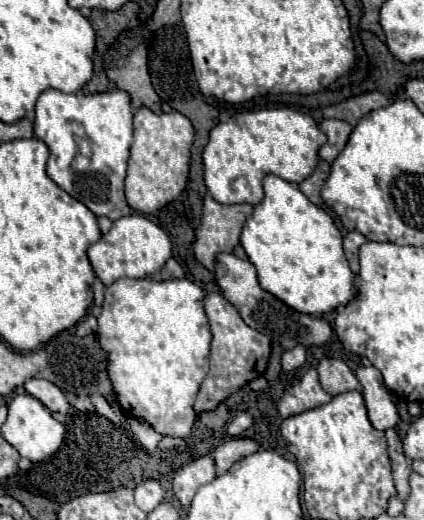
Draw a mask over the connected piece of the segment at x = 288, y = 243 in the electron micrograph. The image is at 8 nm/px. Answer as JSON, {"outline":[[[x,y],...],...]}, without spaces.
{"outline":[[[277,175],[263,179],[265,197],[243,225],[241,247],[257,269],[259,285],[285,305],[307,315],[323,315],[351,301],[353,273],[347,265],[341,233],[321,207],[313,205],[295,183]]]}

